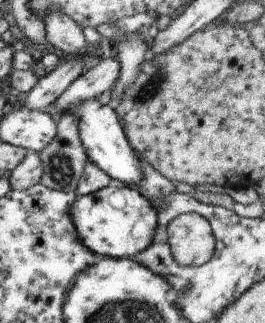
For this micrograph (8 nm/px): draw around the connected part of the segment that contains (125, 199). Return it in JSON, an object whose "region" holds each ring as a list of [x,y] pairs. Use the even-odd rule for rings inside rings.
{"region":[[[118,182],[76,197],[70,205],[70,217],[82,243],[98,257],[136,258],[138,253],[152,245],[156,233],[156,208],[139,189]]]}

